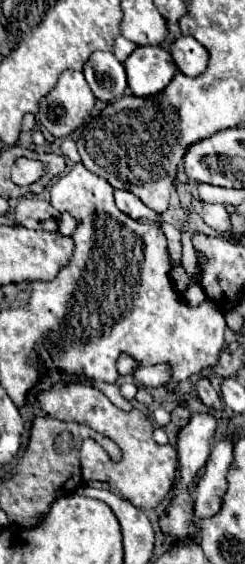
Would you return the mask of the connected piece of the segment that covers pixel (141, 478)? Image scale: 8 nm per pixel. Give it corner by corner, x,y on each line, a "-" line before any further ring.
67,383
65,387
53,387
49,393
37,397
37,405
53,419
75,421
91,427
93,431
113,439
121,449
119,463
91,463
85,481
107,481
117,493
131,501
137,509
155,509
171,491
177,475
177,453
171,445
157,445
153,441
153,425
139,411
121,411
101,391
83,383

